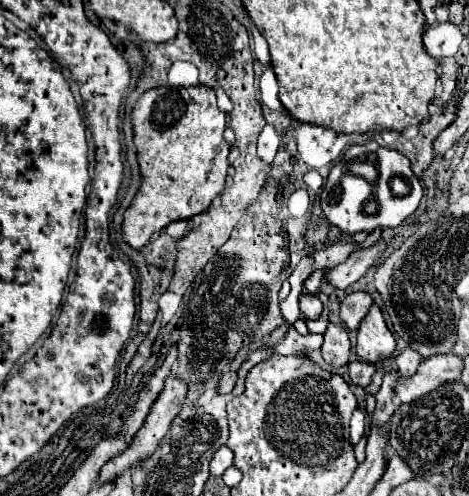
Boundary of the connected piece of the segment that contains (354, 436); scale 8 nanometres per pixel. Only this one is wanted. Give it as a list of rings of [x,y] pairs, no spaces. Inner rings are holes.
[[[357,409],[353,413],[353,419],[351,419],[351,433],[349,433],[349,443],[351,445],[357,445],[359,439],[363,437],[363,431],[365,431],[365,415],[361,409]]]

